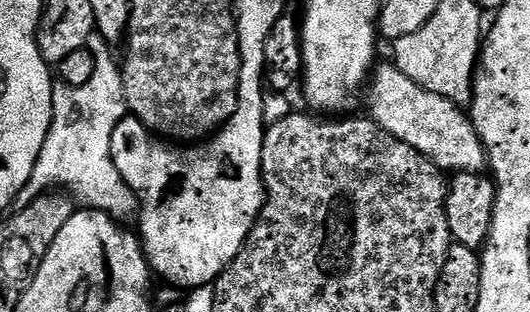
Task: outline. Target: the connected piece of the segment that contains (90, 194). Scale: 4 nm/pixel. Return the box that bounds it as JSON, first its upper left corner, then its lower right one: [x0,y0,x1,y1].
[21,39,135,217]

